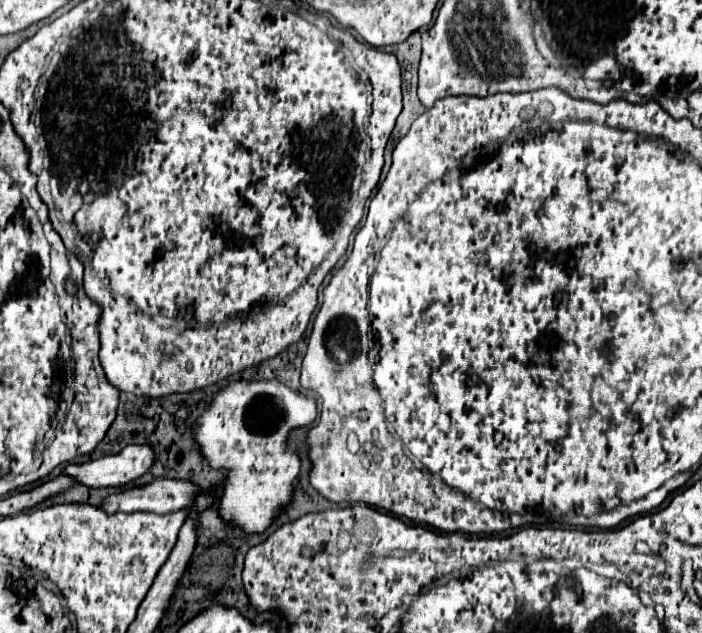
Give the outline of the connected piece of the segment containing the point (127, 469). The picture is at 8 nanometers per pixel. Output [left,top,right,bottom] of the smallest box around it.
[64,444,156,488]

